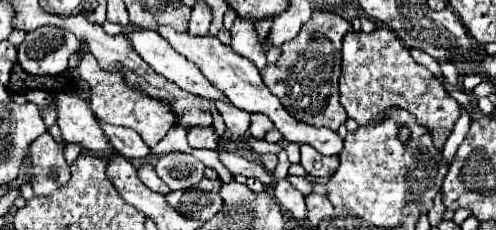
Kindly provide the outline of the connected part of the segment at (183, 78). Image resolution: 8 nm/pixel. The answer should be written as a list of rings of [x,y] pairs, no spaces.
[[[137,29],[137,31],[131,31],[127,37],[131,39],[133,49],[143,57],[143,61],[147,61],[159,75],[177,83],[187,93],[205,97],[209,101],[231,103],[217,87],[213,87],[201,75],[195,63],[179,55],[173,47],[169,47],[169,43],[161,35],[157,35],[157,31]]]

